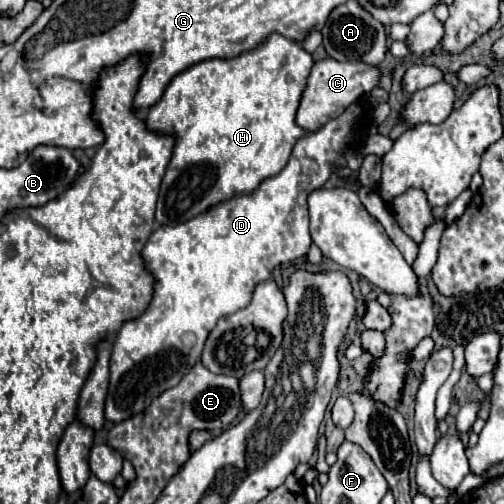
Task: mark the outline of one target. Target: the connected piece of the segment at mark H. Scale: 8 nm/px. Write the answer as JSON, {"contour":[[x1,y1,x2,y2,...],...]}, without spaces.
{"contour":[[273,32,253,50,241,52,235,58,203,60,169,82,161,100,151,106,147,114,149,130,177,136,173,158,167,166,157,200,155,220,159,224,181,224,221,200,251,192,261,180,275,176,287,166,295,142,305,134,295,116,313,64,313,54,303,48,303,42]]}

